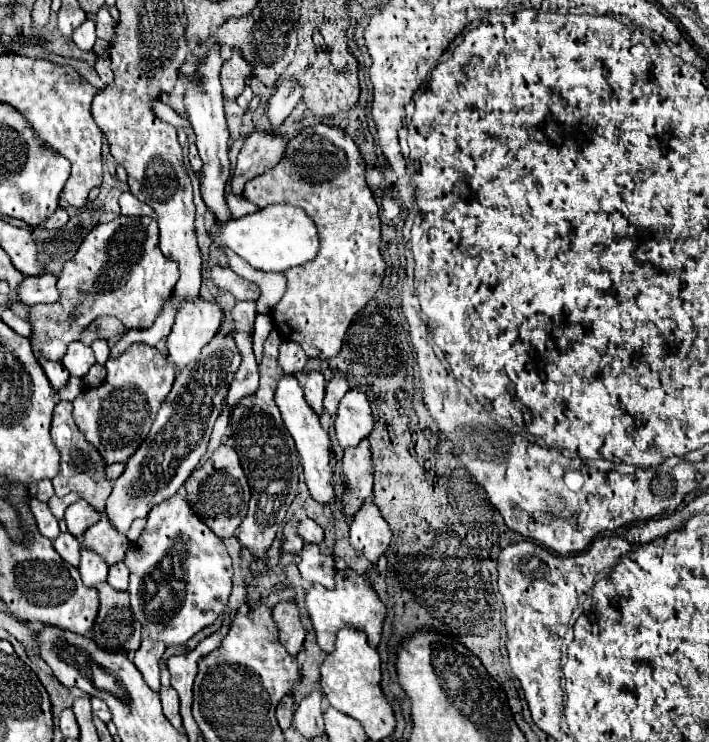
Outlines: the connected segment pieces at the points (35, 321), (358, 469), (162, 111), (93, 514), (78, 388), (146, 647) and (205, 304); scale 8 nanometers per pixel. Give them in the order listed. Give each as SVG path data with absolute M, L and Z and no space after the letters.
M118 216L106 224L98 224L88 232L88 236L82 240L78 252L68 260L62 268L62 274L58 278L60 288L60 300L54 304L36 304L30 308L30 324L32 324L32 350L34 354L42 354L48 360L60 360L68 348L70 342L80 340L84 328L96 320L98 316L114 316L118 318L128 330L146 330L154 324L156 316L160 314L160 308L164 300L174 292L174 286L178 282L178 266L174 260L164 258L164 254L158 248L158 226L156 220L148 216Z
M368 438L360 440L358 446L344 450L344 470L342 476L346 480L346 490L342 492L344 514L354 516L364 502L372 500L372 450Z
M158 102L156 106L154 106L154 110L156 110L156 114L162 118L162 120L166 120L166 122L170 122L170 124L174 124L174 126L178 126L178 128L184 128L184 130L188 130L190 132L190 122L186 120L186 118L182 118L182 116L178 116L168 104L164 104L164 102Z
M78 500L66 508L64 522L68 526L68 532L76 538L82 538L82 534L100 520L100 514L86 504L86 500Z
M70 376L68 384L66 384L60 392L56 392L56 396L58 396L60 400L74 400L80 392L82 392L82 380L80 380L80 378Z
M144 636L134 656L136 668L142 672L146 684L156 692L160 690L160 658L164 654L164 648L164 644L152 644L152 640Z
M194 300L182 304L166 340L168 360L180 370L200 358L200 350L214 338L222 322L222 308L216 302Z

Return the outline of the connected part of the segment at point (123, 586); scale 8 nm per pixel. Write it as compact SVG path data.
M124 562L120 564L114 564L110 566L110 572L108 572L108 584L116 590L128 590L128 568Z

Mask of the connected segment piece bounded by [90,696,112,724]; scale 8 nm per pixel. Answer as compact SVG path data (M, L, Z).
M91 697L90 703L93 713L106 724L111 721L112 716L107 704L98 697Z

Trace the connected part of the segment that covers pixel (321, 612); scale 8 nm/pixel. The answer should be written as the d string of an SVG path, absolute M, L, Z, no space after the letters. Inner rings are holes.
M338 570L334 590L328 590L320 584L314 584L306 594L306 606L308 606L312 626L316 630L318 646L328 654L334 652L336 632L344 626L352 626L356 630L366 632L368 644L372 648L376 648L380 638L382 638L382 624L384 624L384 616L386 616L386 606L378 598L376 590L354 570Z

